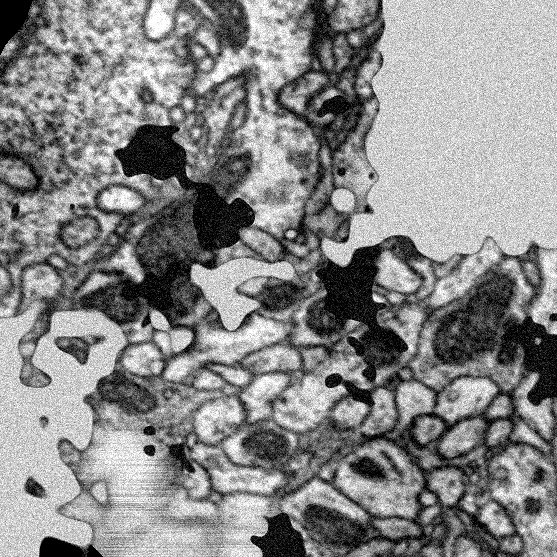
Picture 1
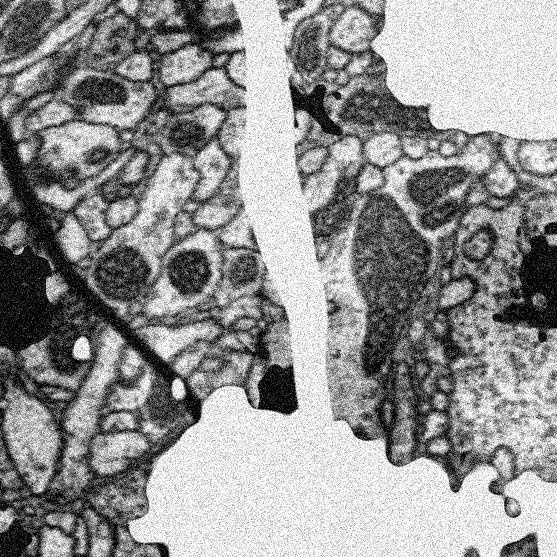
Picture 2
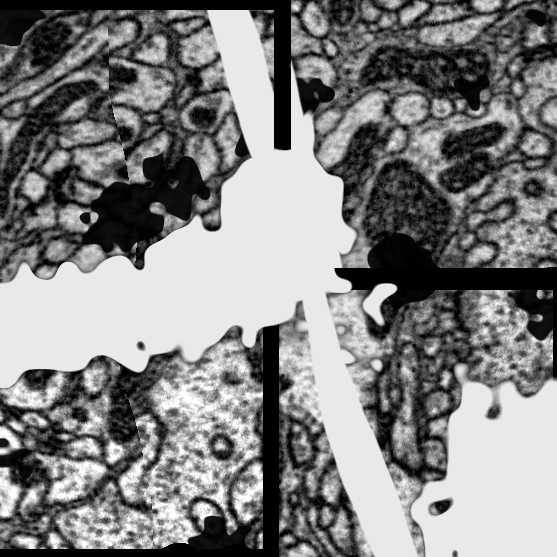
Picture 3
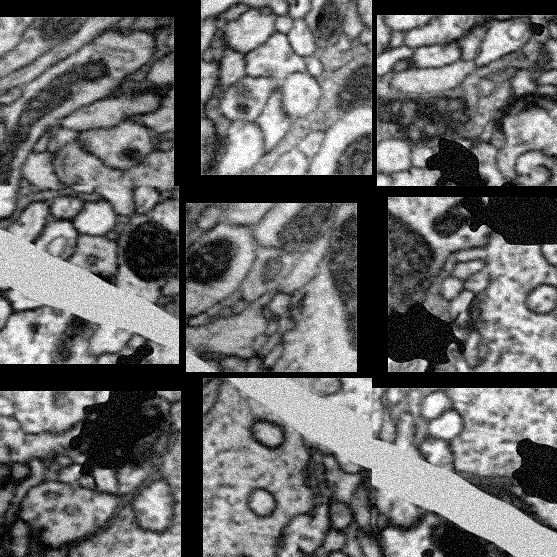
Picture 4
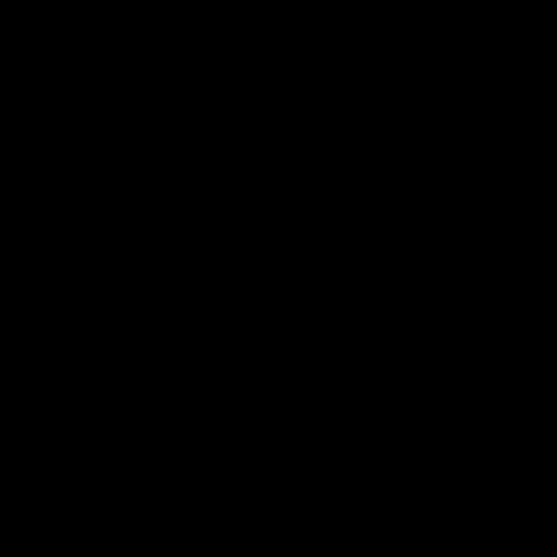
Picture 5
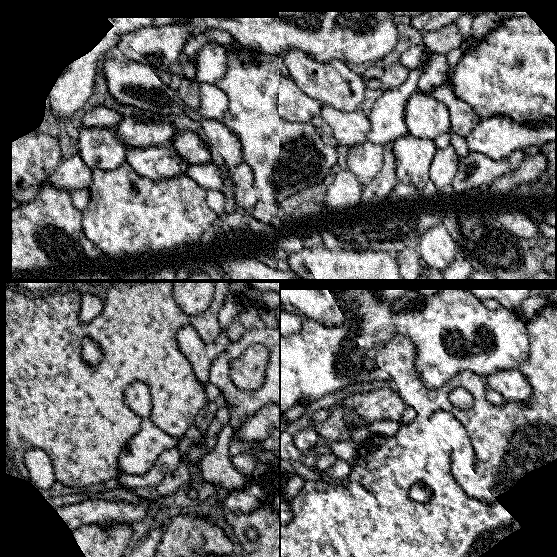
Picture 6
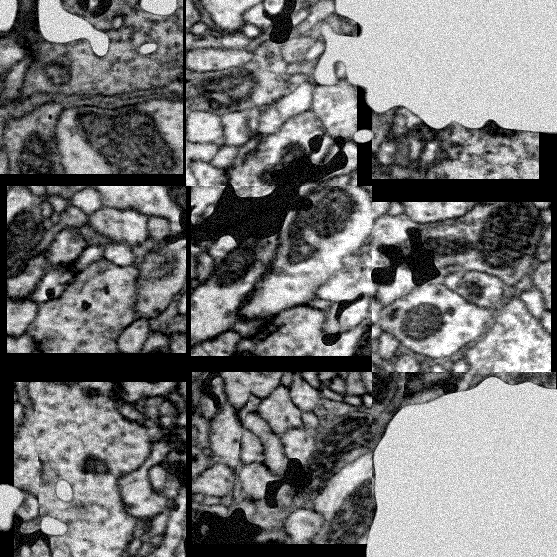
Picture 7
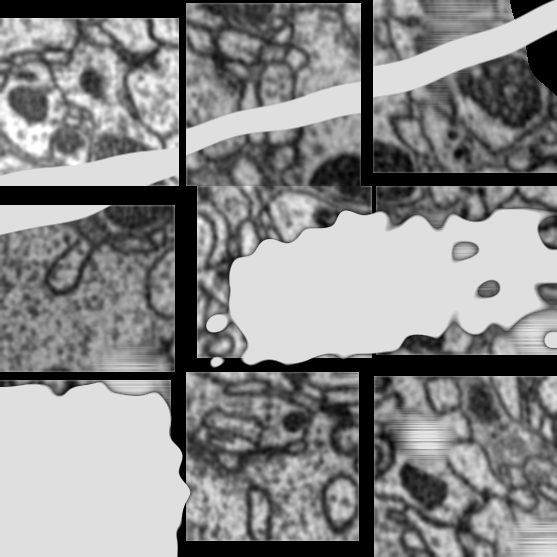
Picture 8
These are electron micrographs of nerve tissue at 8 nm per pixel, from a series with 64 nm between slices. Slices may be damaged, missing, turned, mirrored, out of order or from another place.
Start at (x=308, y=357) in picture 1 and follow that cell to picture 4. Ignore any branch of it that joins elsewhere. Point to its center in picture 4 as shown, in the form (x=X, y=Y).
(x=213, y=214)

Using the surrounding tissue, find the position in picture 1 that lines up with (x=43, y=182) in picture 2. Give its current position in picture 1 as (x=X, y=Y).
(x=412, y=466)

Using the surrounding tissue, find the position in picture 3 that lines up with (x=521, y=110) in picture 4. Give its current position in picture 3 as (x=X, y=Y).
(x=542, y=61)

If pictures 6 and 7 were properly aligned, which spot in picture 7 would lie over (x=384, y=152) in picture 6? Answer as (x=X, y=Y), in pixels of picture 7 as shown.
(x=249, y=429)

